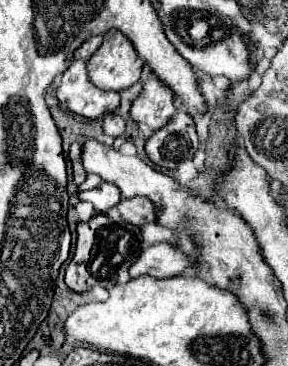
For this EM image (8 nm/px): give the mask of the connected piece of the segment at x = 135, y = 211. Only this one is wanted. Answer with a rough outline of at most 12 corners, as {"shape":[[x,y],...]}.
{"shape":[[147,197],[123,199],[123,219],[135,227],[157,223],[157,207]]}

